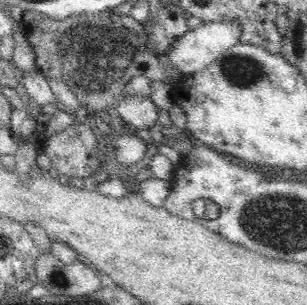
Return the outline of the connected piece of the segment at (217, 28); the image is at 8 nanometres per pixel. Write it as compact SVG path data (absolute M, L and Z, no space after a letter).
M239 19L203 22L173 41L166 61L187 76L202 71L221 53L239 43L242 30Z

